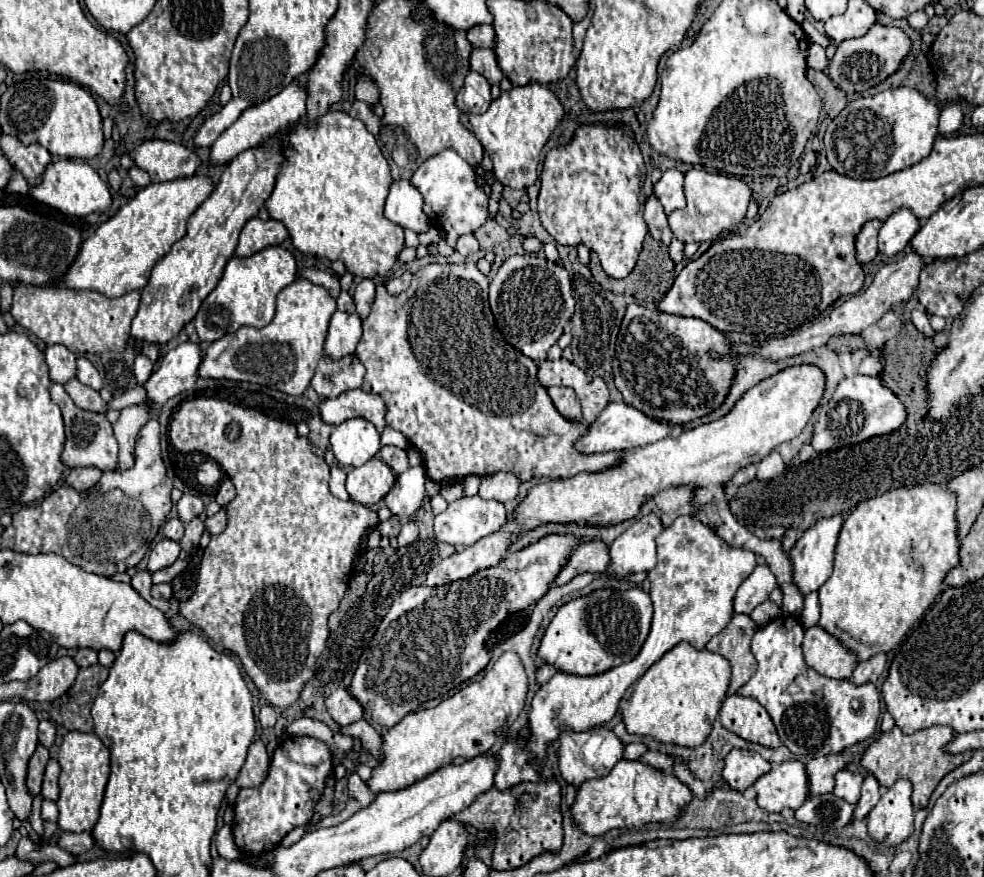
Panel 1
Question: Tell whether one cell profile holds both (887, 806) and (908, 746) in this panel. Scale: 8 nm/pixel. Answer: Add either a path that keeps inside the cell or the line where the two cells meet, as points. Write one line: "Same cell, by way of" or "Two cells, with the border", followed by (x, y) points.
Two cells, with the border (883, 790), (891, 788), (891, 786), (893, 786), (893, 784), (895, 784), (897, 780), (910, 780), (912, 784), (912, 803), (914, 809)

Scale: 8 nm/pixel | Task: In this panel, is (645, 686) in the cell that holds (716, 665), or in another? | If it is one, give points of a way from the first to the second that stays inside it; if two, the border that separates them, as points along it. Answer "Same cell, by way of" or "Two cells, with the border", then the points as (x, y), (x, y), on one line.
Same cell, by way of (663, 689)

